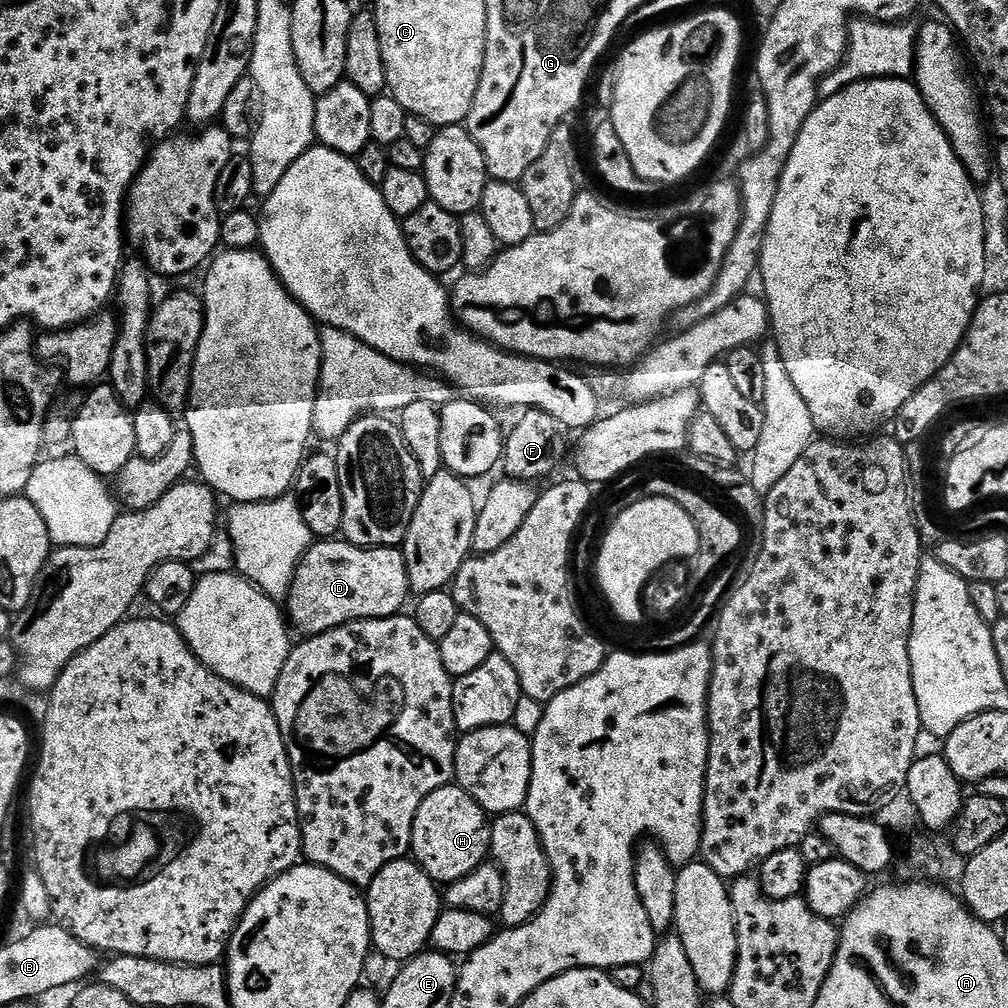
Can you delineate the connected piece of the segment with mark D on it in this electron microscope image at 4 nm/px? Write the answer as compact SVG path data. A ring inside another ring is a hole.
M324 538L313 543L294 574L286 616L291 627L307 638L351 620L395 616L407 600L410 600L408 575L404 553L399 547L359 548L343 538Z

